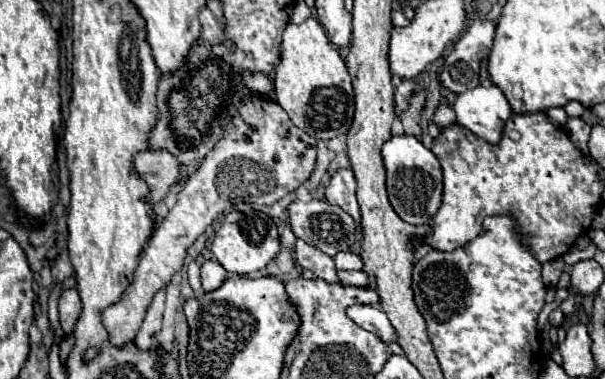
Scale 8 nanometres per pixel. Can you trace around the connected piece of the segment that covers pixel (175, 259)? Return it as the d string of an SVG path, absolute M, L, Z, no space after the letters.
M257 96L247 98L241 104L239 116L231 118L227 136L215 146L213 152L209 152L201 168L187 180L177 196L177 204L149 238L141 262L133 272L133 282L125 288L121 300L103 310L101 318L109 334L109 342L117 348L133 342L153 294L165 288L171 276L181 270L187 248L205 232L219 212L227 212L239 202L275 204L289 192L295 192L311 178L315 168L315 150L317 140L299 130L277 102Z

